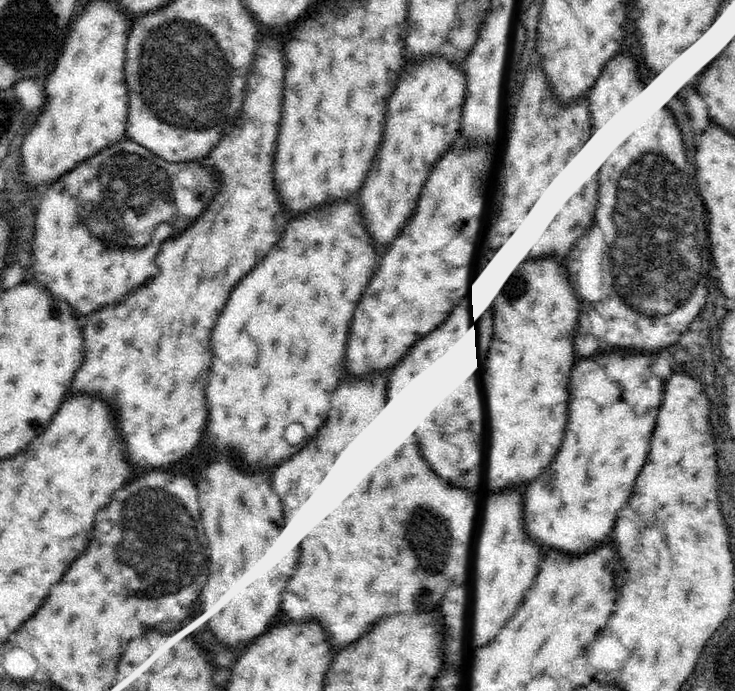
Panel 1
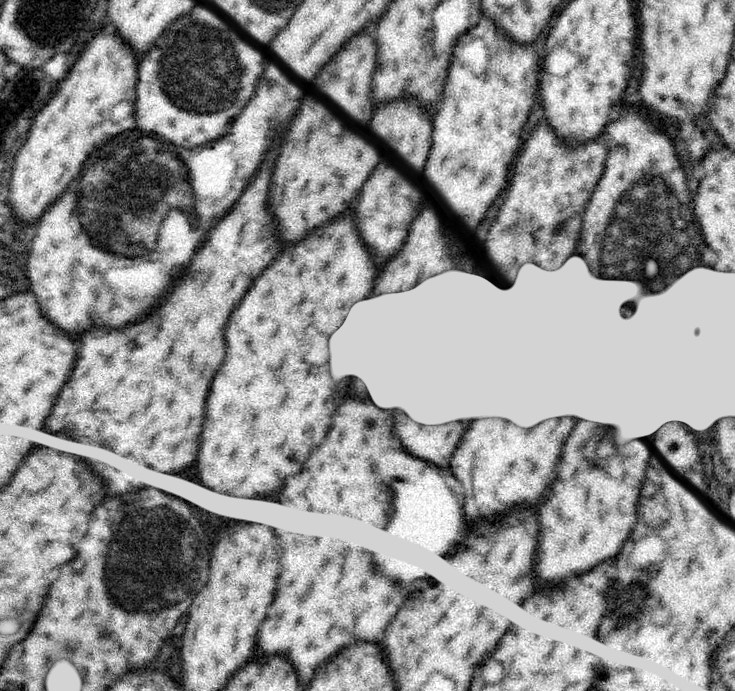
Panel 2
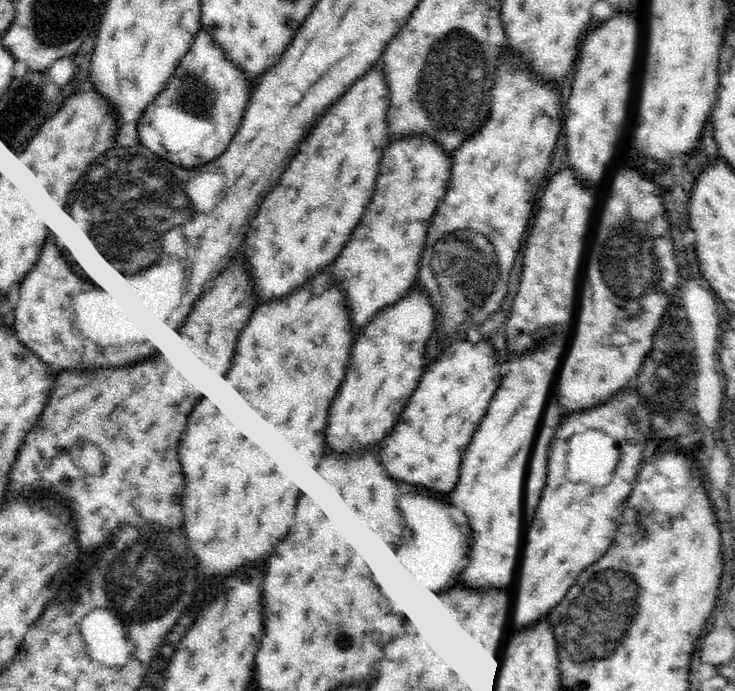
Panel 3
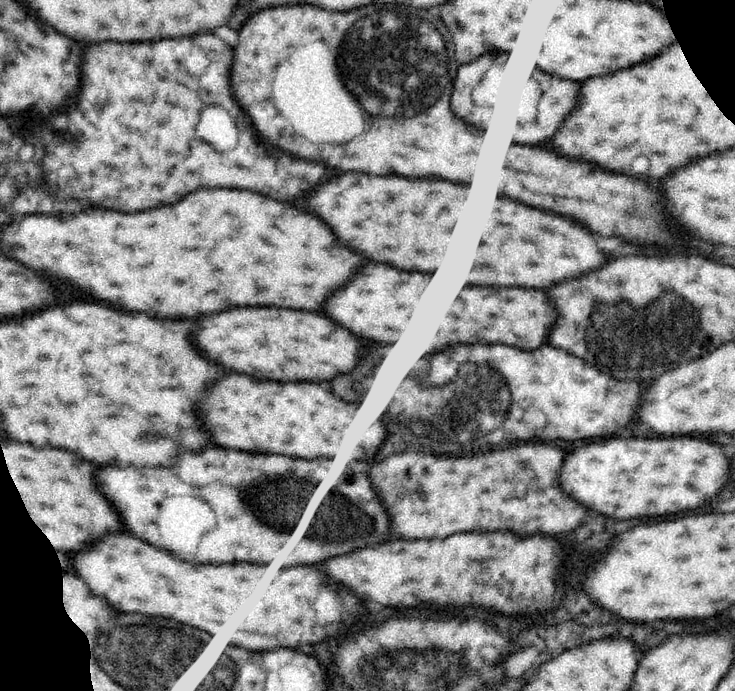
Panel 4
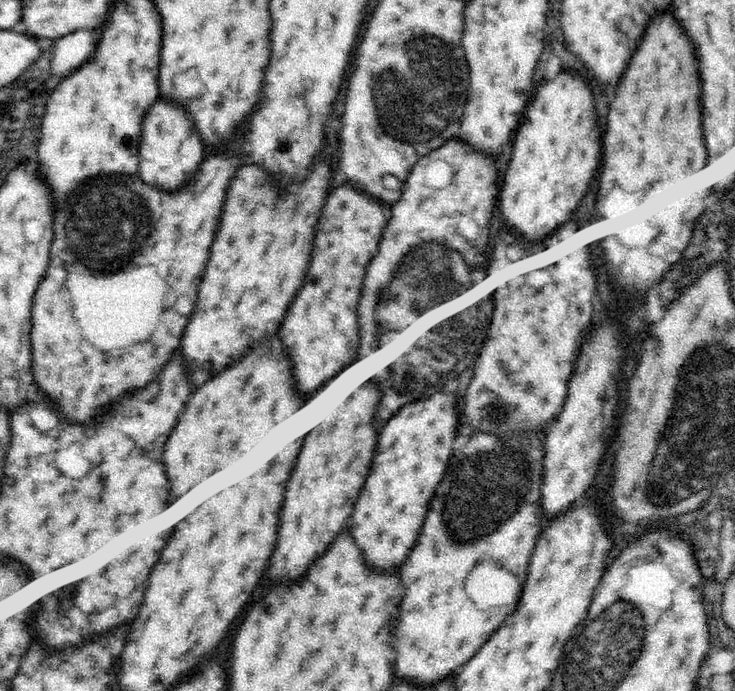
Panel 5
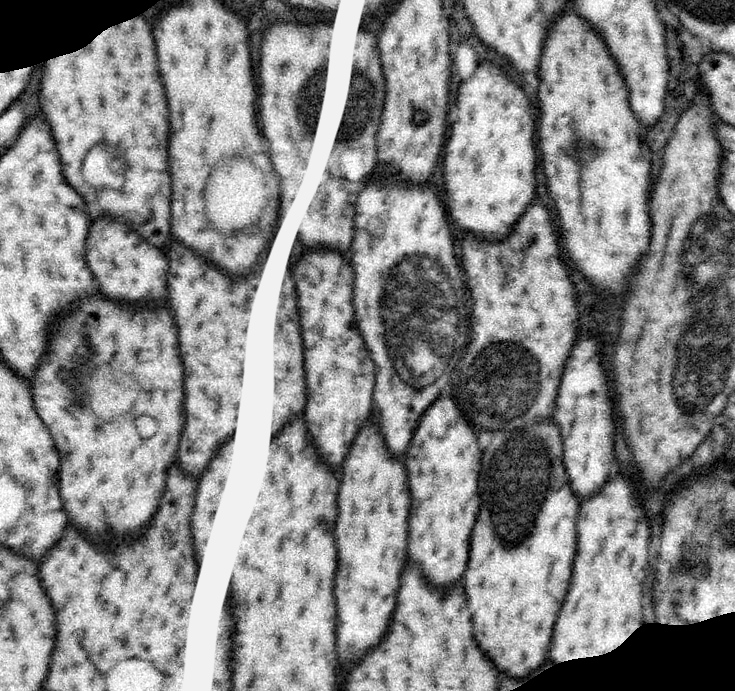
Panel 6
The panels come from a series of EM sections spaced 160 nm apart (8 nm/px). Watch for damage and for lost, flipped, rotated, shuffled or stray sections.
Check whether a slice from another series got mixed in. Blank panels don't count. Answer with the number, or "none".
none

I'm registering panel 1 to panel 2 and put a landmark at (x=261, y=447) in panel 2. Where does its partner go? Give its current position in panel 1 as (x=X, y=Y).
(x=252, y=459)

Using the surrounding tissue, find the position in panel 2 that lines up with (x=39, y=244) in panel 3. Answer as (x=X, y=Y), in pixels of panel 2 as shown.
(x=50, y=224)

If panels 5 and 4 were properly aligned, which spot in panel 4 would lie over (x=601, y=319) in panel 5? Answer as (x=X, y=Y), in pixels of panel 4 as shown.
(x=481, y=556)

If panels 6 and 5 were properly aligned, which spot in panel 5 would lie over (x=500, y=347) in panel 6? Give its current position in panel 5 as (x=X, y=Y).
(x=490, y=391)

